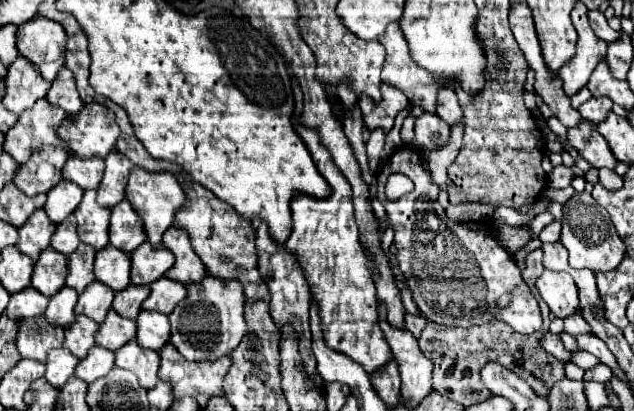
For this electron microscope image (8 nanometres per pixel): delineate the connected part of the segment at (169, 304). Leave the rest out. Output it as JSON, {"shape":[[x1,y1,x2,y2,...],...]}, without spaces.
{"shape":[[167,277,157,279,149,287,151,287,151,295,143,303,143,309,153,309,165,315,169,315,175,309,175,305,187,295,187,289,181,283,175,283]]}

